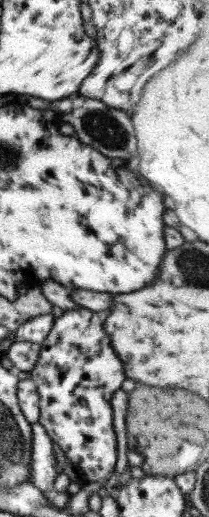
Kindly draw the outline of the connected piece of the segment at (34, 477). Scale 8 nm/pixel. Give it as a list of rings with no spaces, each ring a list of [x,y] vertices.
[[[34,422],[31,425],[31,444],[28,480],[39,491],[52,490],[57,474],[53,468],[55,457],[51,448],[51,439],[43,427]]]

